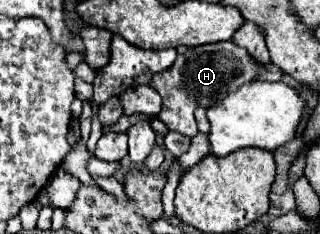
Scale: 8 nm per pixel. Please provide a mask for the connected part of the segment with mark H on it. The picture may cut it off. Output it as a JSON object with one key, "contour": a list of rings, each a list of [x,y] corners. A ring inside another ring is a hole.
{"contour":[[[222,41],[222,43],[210,43],[192,47],[186,53],[178,55],[174,65],[162,73],[152,75],[150,85],[160,93],[162,97],[162,111],[160,121],[170,129],[178,131],[186,137],[194,137],[198,133],[198,125],[194,119],[194,111],[204,107],[210,109],[218,101],[226,97],[226,93],[232,93],[236,89],[236,83],[240,85],[252,83],[258,73],[262,71],[262,63],[250,57],[250,53],[236,45],[234,41]],[[240,77],[240,79],[238,79]]]}

